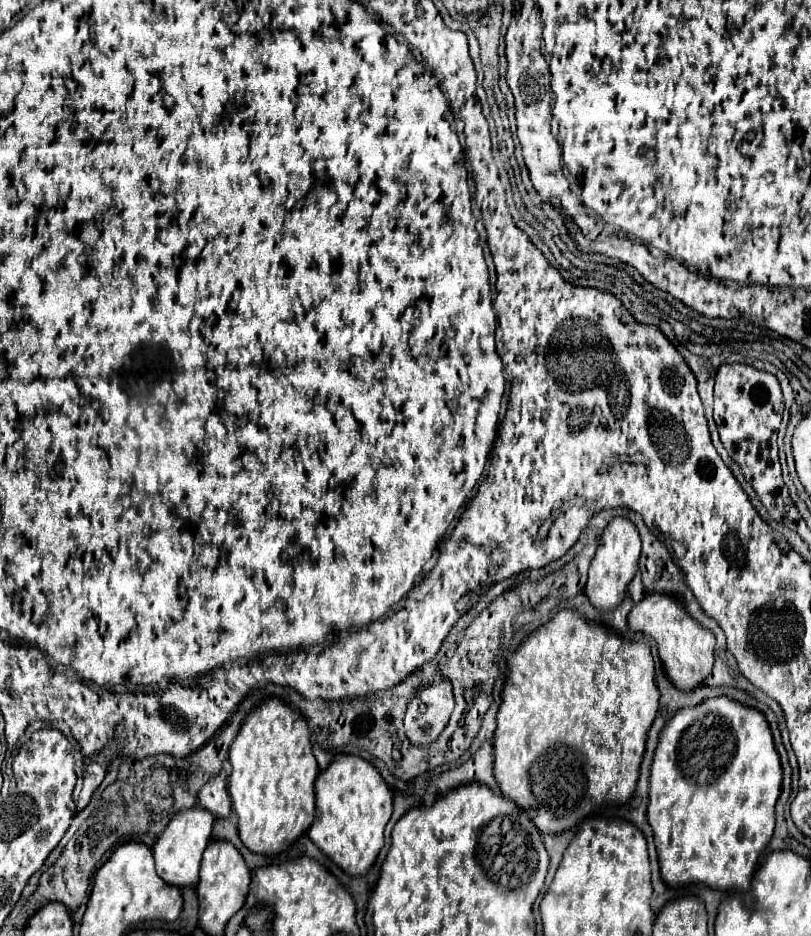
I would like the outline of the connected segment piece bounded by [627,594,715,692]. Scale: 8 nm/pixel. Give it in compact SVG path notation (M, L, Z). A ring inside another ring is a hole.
M647 594L639 604L633 606L627 624L631 630L649 634L657 642L657 652L663 662L665 674L675 688L689 692L703 684L705 678L711 674L715 636L709 634L709 630L705 630L703 626L699 626L699 622L695 622L687 614L687 610L683 610L683 604L677 602L673 596Z

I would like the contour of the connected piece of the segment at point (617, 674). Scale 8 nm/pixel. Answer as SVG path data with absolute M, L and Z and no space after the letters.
M561 610L559 614L553 616L545 626L541 626L537 632L529 634L529 638L519 646L517 652L511 654L507 660L509 666L509 678L503 688L503 702L497 712L497 730L495 730L495 780L503 792L505 798L513 800L519 808L523 808L531 818L533 824L539 832L543 834L561 834L567 830L573 830L579 820L587 818L597 806L603 802L613 802L613 804L623 804L631 798L637 776L639 776L639 764L645 752L645 740L651 722L655 720L657 706L659 706L659 690L655 686L655 668L653 668L653 658L651 650L645 642L627 642L619 634L587 622L579 612L575 610Z

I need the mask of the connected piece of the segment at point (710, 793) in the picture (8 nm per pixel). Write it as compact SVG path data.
M711 698L705 700L703 704L695 706L695 708L683 708L679 710L663 728L661 738L659 738L659 746L655 750L653 756L653 764L651 764L651 778L649 778L649 806L647 806L647 822L653 828L653 836L655 836L655 846L657 846L657 856L659 856L659 866L661 866L661 878L665 884L669 886L679 886L679 884L705 884L713 890L741 890L747 892L751 886L751 878L755 872L755 866L759 862L761 852L765 850L765 846L769 844L771 836L773 836L773 828L775 828L775 802L781 794L781 780L783 780L783 768L779 762L779 754L773 746L773 736L769 730L769 724L765 720L765 716L755 710L755 708L747 708L731 698Z

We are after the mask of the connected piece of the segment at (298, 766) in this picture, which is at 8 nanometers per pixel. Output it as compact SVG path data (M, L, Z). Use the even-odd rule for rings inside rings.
M269 698L255 708L243 722L235 742L231 744L229 762L233 766L229 776L229 794L233 810L239 816L237 830L241 842L255 854L281 854L285 852L315 818L315 778L319 774L317 760L311 752L311 732L307 720L293 708L285 706L279 698Z

